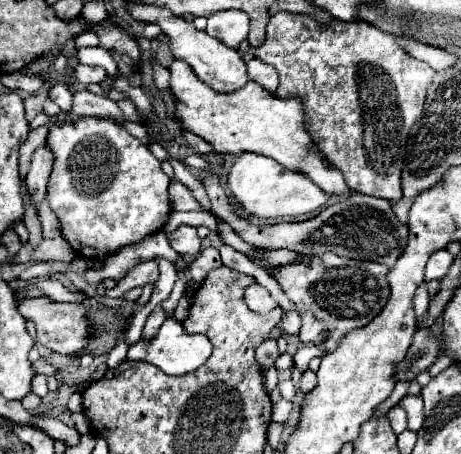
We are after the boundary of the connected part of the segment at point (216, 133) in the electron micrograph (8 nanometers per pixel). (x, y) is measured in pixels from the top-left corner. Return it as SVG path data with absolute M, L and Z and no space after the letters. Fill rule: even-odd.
M178 58L168 66L168 70L170 70L170 90L174 96L174 118L182 122L184 130L188 130L188 132L204 138L206 142L210 142L216 152L222 152L222 154L226 154L226 152L228 154L256 152L256 154L274 158L276 162L284 164L286 168L306 172L306 176L310 176L324 192L330 192L334 196L350 194L350 188L346 186L346 182L342 178L342 172L334 166L330 168L320 156L310 152L310 144L314 144L314 140L304 130L304 104L302 104L302 100L272 96L264 88L260 88L256 82L248 82L238 92L220 92L218 94L218 92L210 90L208 84L198 80L198 76L192 72L192 68L184 60L178 60Z

